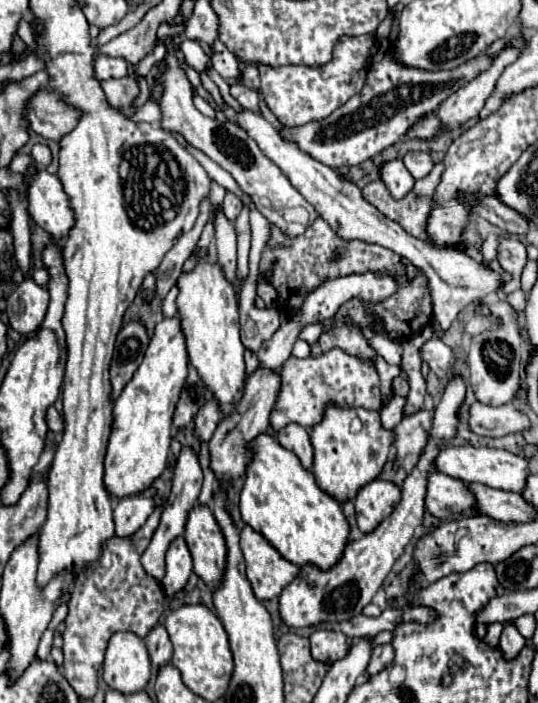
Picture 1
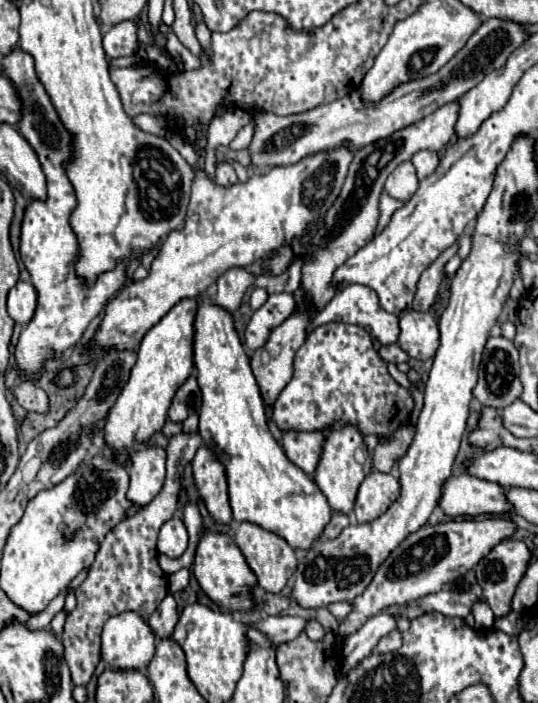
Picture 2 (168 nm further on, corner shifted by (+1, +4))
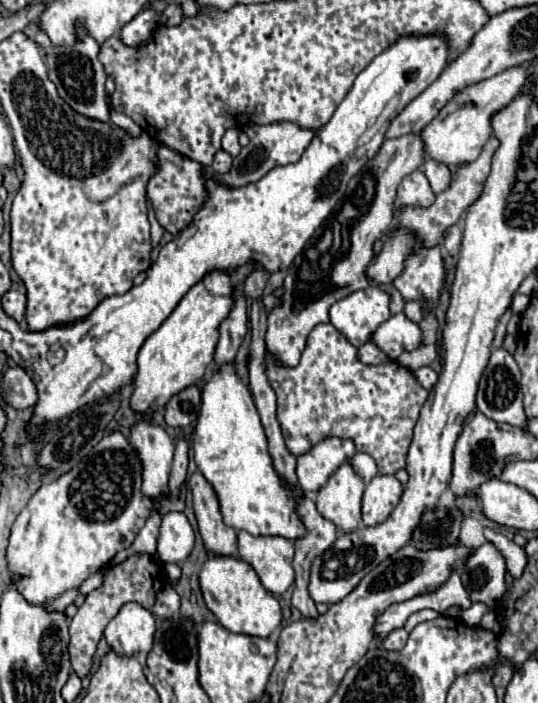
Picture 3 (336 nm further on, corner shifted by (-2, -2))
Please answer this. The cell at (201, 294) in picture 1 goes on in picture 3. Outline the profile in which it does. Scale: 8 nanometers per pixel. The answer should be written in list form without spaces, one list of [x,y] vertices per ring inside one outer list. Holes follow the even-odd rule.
[[[221,365],[217,373],[211,375],[211,379],[203,387],[203,405],[201,405],[201,415],[197,421],[197,427],[193,431],[193,451],[195,451],[195,463],[199,471],[209,479],[213,485],[219,503],[221,503],[221,513],[225,525],[241,531],[245,529],[251,535],[277,535],[285,537],[291,541],[297,541],[307,535],[307,529],[301,521],[301,515],[297,513],[297,505],[303,499],[301,487],[289,485],[273,467],[273,459],[267,449],[267,437],[261,427],[261,419],[253,401],[253,395],[249,387],[241,381],[237,375],[235,365]]]

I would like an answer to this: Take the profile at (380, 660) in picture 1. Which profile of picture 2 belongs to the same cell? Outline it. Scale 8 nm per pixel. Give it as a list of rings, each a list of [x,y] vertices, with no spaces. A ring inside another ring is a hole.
[[[394,629],[394,631],[390,631],[386,637],[382,637],[382,639],[380,639],[380,643],[378,643],[376,651],[378,651],[378,653],[396,651],[396,649],[400,647],[400,643],[402,643],[402,633],[400,633],[398,629]]]

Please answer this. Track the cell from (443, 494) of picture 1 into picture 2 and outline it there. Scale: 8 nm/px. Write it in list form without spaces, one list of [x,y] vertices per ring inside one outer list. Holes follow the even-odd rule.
[[[454,475],[444,483],[440,507],[446,515],[502,515],[514,507],[506,499],[506,489],[498,483],[478,479],[474,475]]]

